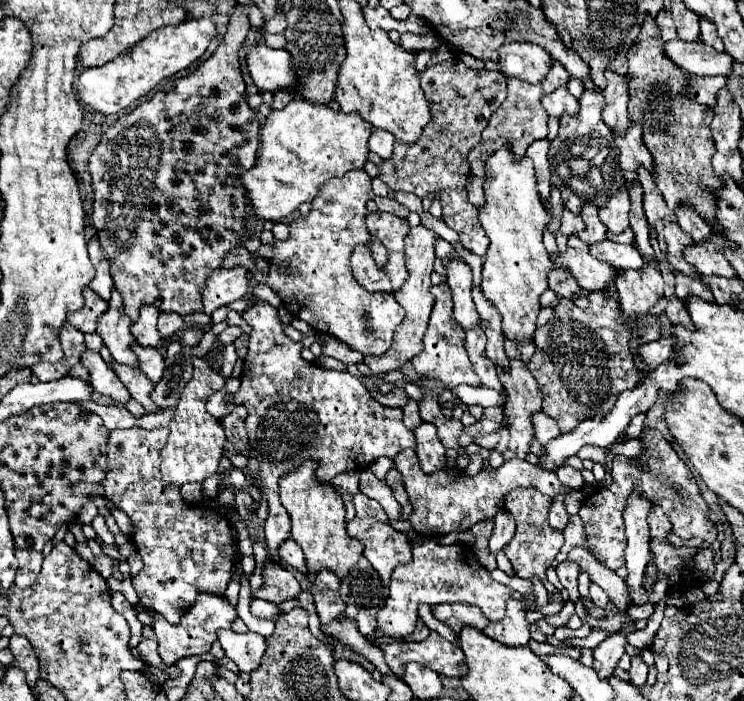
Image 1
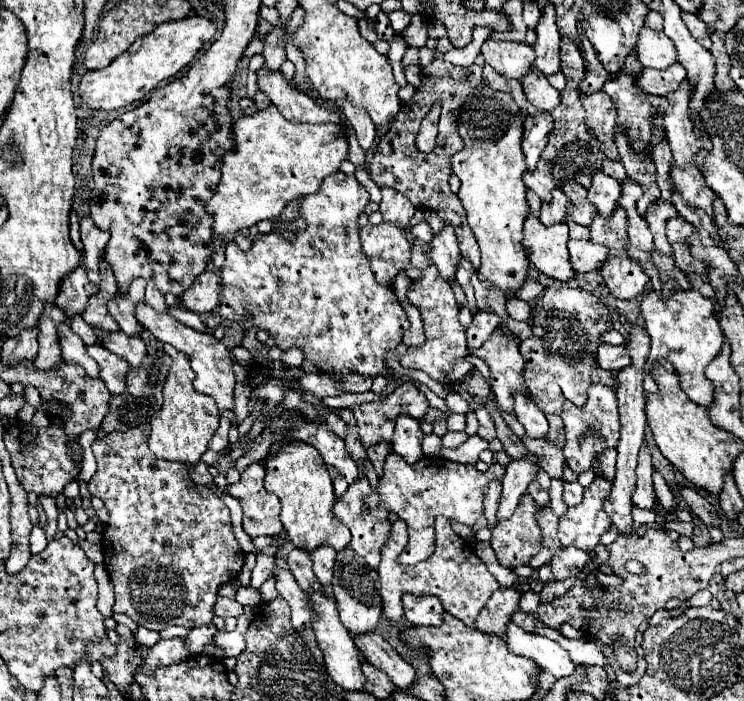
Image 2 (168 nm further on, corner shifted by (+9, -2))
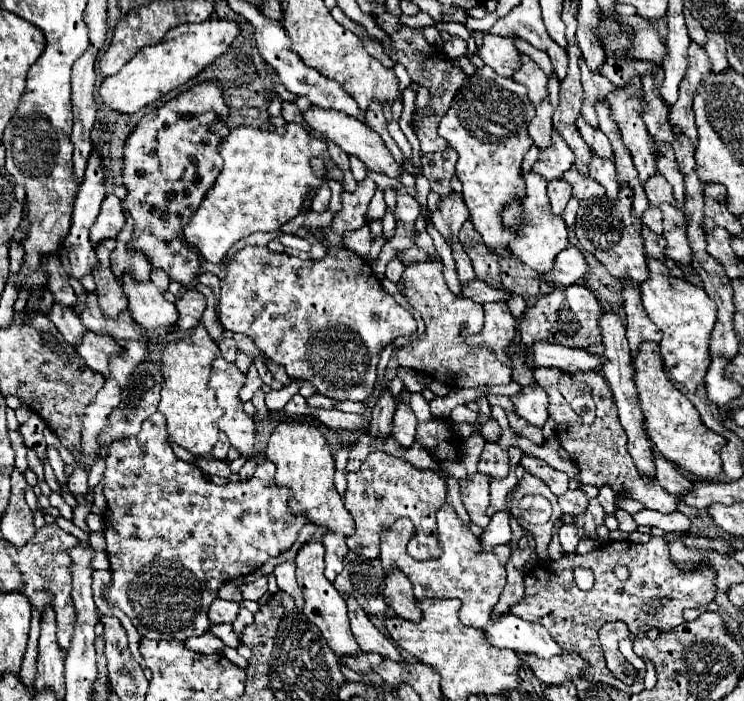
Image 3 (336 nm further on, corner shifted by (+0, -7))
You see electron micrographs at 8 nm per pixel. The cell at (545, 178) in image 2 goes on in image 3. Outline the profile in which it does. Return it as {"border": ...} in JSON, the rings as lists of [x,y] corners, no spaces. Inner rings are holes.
{"border":[[[555,135],[551,143],[551,149],[547,149],[547,153],[539,153],[539,161],[533,165],[533,171],[547,183],[563,179],[563,173],[575,163],[575,155],[559,135]]]}

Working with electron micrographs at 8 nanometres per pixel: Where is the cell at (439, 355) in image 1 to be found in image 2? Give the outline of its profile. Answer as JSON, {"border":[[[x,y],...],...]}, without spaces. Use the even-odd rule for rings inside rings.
{"border":[[[428,266],[426,270],[422,270],[418,280],[412,280],[412,286],[410,286],[406,298],[412,306],[416,306],[420,310],[426,342],[420,348],[406,350],[406,354],[400,358],[402,368],[422,370],[444,386],[460,382],[468,372],[474,370],[474,366],[470,362],[464,362],[468,356],[464,326],[460,322],[446,322],[446,320],[458,320],[458,314],[460,314],[460,308],[454,302],[454,294],[452,294],[448,282],[442,280],[442,276],[438,276],[438,270],[434,266]]]}

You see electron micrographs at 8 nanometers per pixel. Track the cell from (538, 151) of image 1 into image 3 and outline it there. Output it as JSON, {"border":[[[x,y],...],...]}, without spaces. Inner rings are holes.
{"border":[[[555,75],[549,77],[549,93],[551,93],[551,97],[547,97],[547,101],[543,101],[543,105],[537,105],[537,109],[535,109],[537,115],[529,123],[529,137],[533,139],[533,143],[537,145],[539,151],[545,151],[551,147],[551,133],[553,133],[551,117],[553,117],[555,109],[559,107],[559,79]]]}

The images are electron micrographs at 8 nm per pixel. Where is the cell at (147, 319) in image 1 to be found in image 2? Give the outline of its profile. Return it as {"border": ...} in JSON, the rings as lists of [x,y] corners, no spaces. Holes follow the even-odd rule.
{"border":[[[134,280],[126,294],[122,294],[118,290],[114,300],[110,300],[110,304],[108,304],[112,318],[118,322],[120,330],[124,330],[128,336],[140,336],[144,330],[134,320],[134,308],[138,302],[144,300],[144,286],[146,286],[146,280]]]}

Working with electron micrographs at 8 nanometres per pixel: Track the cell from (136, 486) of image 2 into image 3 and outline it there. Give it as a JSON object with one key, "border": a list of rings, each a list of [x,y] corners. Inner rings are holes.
{"border":[[[161,413],[151,415],[139,435],[111,443],[105,463],[105,539],[113,575],[105,599],[119,607],[147,639],[183,641],[203,635],[209,625],[209,605],[217,599],[221,583],[253,573],[269,557],[289,549],[307,523],[303,517],[291,517],[287,509],[291,491],[275,485],[275,465],[271,461],[257,465],[255,475],[247,481],[215,485],[197,465],[173,455]]]}

